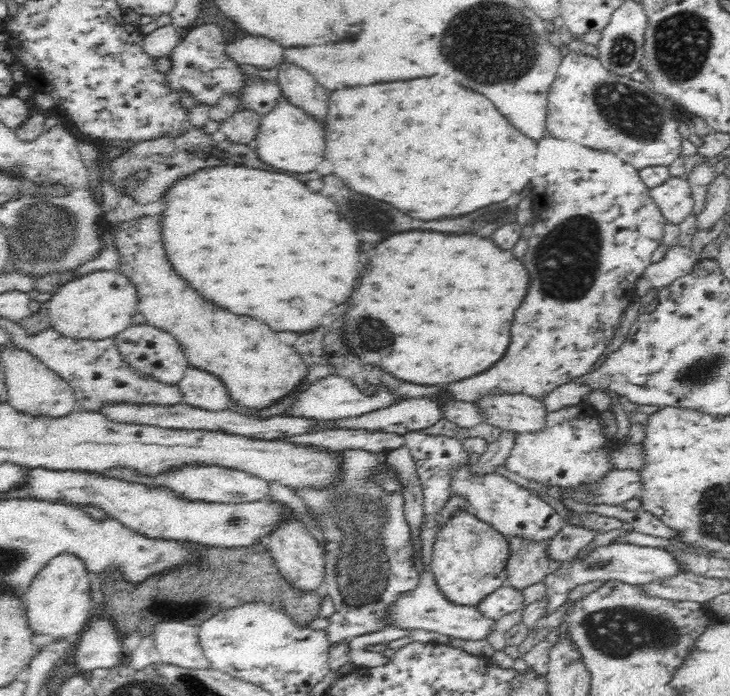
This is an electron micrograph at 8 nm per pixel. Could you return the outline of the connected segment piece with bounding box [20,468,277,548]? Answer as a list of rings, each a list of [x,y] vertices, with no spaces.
[[[34,470],[32,474],[32,492],[20,492],[24,496],[36,498],[68,498],[74,502],[88,502],[104,510],[106,518],[126,524],[140,536],[152,540],[170,540],[170,542],[194,542],[208,546],[241,547],[252,545],[254,541],[263,540],[270,532],[277,510],[275,506],[263,501],[243,504],[211,504],[184,501],[173,492],[162,488],[150,490],[138,484],[127,484],[119,480],[103,478],[86,478],[95,476],[86,471],[54,472],[54,470]]]

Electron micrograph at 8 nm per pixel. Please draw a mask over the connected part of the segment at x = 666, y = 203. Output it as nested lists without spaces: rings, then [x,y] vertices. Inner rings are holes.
[[[686,173],[671,176],[664,184],[652,188],[650,195],[660,203],[670,223],[682,223],[690,216],[694,206],[692,184],[688,182]]]

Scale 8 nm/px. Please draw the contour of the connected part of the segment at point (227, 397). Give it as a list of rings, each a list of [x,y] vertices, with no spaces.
[[[191,365],[186,369],[179,385],[184,391],[186,404],[190,406],[209,411],[234,408],[235,400],[226,383],[212,371]]]

